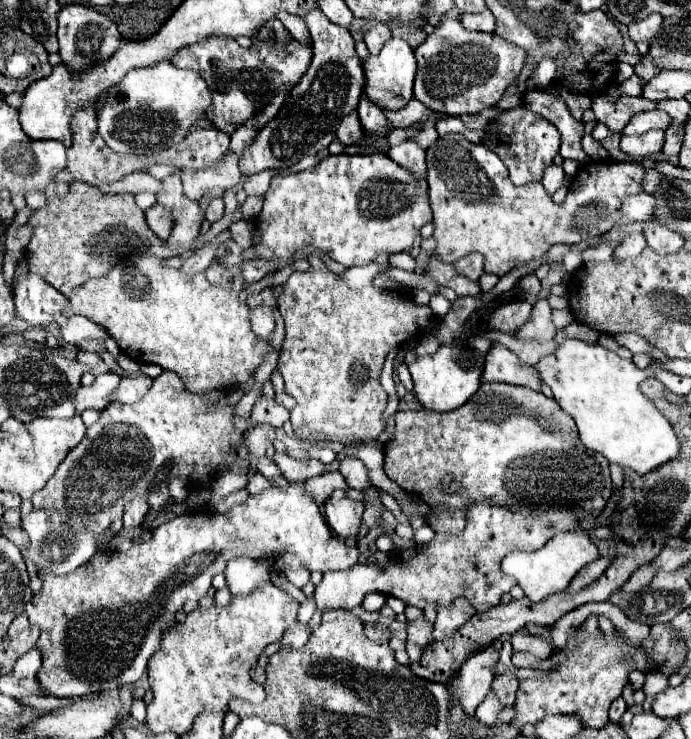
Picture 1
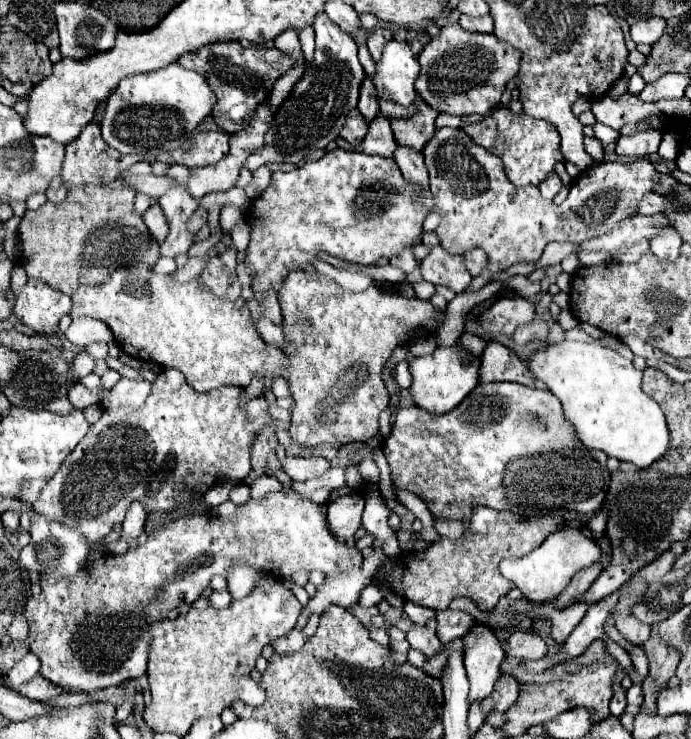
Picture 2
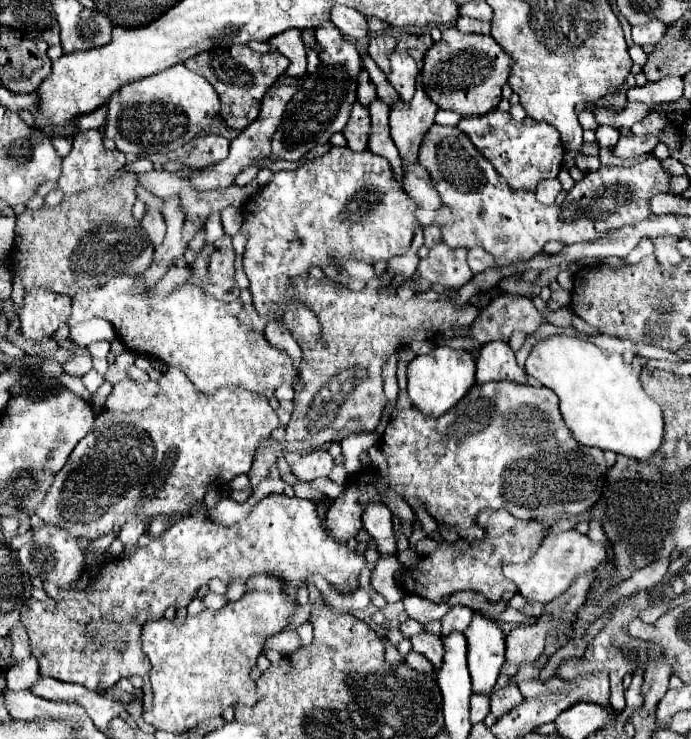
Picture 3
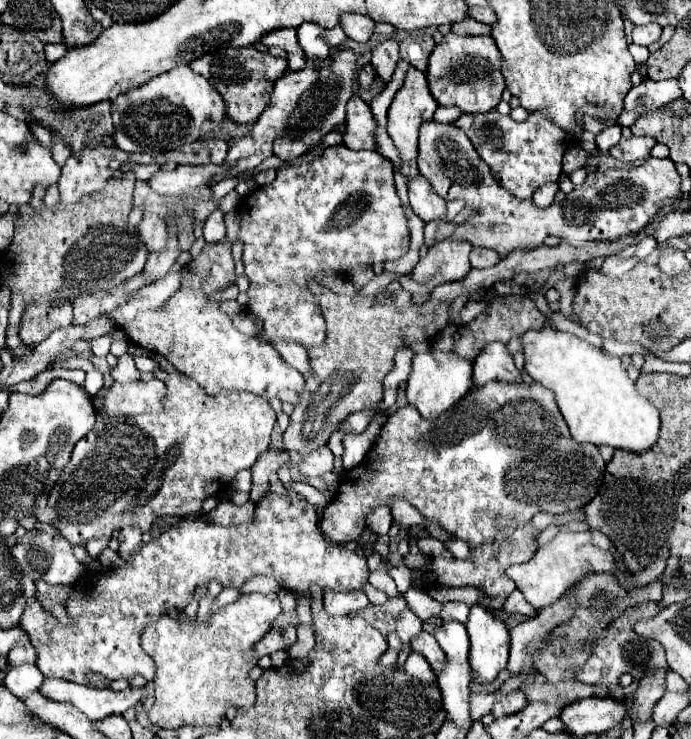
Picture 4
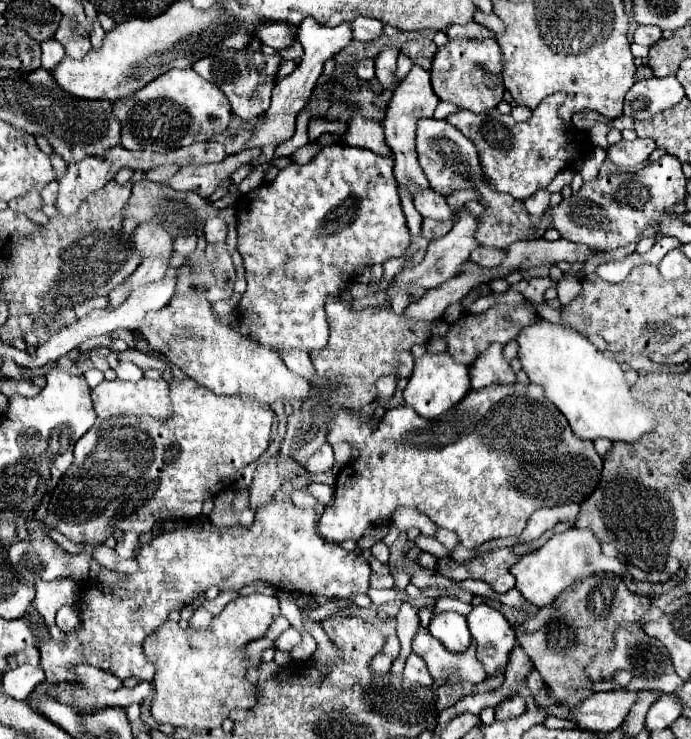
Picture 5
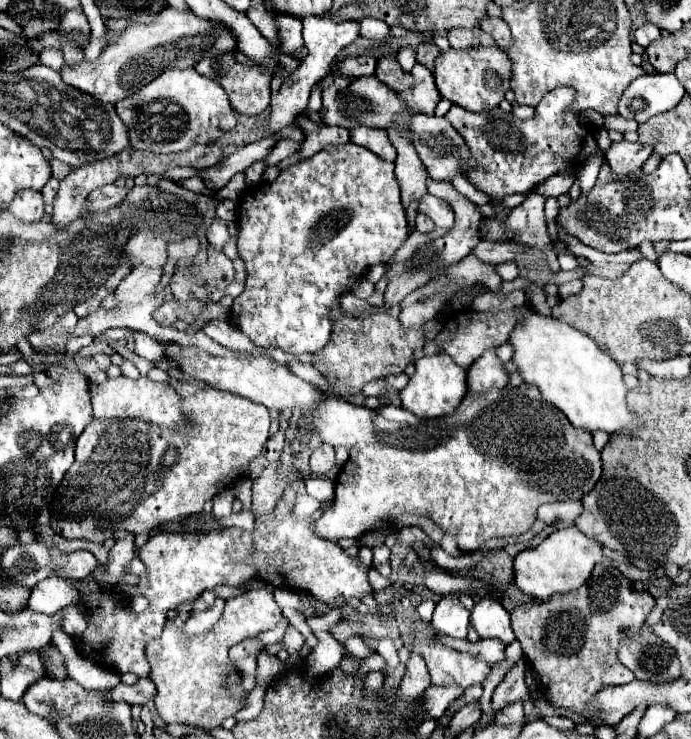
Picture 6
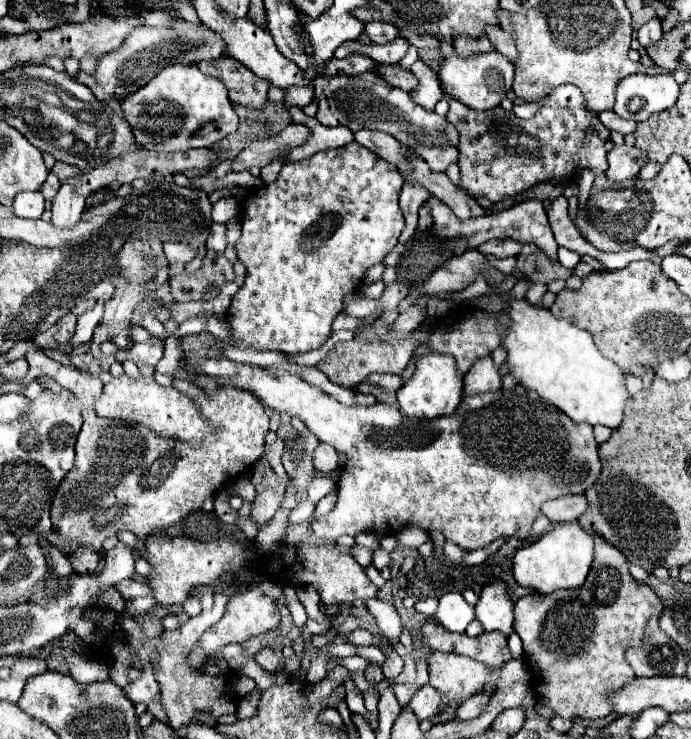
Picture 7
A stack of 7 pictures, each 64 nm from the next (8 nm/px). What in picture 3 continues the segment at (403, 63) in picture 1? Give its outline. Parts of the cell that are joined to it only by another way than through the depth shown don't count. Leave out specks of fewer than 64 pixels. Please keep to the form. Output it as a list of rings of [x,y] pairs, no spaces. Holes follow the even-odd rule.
[[[394,50],[390,56],[390,64],[392,72],[388,74],[388,82],[394,86],[394,90],[400,94],[402,100],[410,100],[416,88],[416,74],[418,74],[416,62],[408,54],[404,52],[400,54],[398,50]]]

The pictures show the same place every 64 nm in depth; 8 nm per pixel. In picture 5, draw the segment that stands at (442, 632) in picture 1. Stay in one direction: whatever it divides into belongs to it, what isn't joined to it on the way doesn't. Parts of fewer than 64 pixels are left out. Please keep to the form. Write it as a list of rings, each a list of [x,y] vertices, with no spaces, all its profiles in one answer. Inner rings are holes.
[[[438,598],[434,612],[444,612],[444,610],[456,610],[456,612],[462,612],[464,616],[468,616],[468,612],[472,610],[472,604],[462,602],[458,598]]]

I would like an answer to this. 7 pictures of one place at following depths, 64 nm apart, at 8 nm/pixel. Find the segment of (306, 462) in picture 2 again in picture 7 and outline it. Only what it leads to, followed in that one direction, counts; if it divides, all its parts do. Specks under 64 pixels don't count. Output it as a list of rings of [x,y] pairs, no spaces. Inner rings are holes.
[[[320,444],[314,452],[314,468],[322,474],[330,474],[338,468],[338,452],[330,444]]]

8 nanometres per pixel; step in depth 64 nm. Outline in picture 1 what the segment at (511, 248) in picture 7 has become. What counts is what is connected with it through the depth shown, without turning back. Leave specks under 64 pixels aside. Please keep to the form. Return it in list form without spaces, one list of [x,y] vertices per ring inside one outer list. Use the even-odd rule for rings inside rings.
[[[470,252],[468,256],[464,256],[456,262],[456,268],[460,274],[464,274],[476,282],[484,272],[484,256],[480,252]]]

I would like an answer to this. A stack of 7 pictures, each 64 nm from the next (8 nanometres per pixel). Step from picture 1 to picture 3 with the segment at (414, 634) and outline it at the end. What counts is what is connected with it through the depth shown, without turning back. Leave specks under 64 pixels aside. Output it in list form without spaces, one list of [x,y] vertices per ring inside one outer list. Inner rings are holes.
[[[422,632],[418,636],[412,636],[410,642],[412,642],[412,650],[414,652],[420,652],[422,656],[426,656],[434,664],[436,670],[442,666],[444,646],[442,646],[442,640],[438,636],[428,634],[428,632]]]

